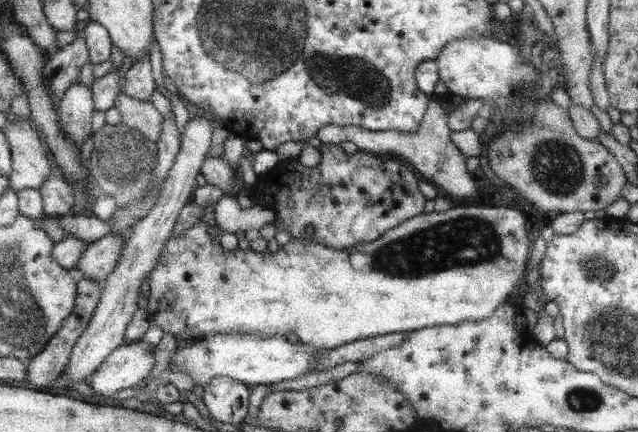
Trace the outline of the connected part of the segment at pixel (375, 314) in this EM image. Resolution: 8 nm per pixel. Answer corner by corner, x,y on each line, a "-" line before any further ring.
461,203
452,205
449,209
440,212
430,211
419,216
407,218
395,228
383,232
375,241
360,243
351,249
333,249
323,245
319,241
312,240
312,234
307,239
291,237
289,242
279,248
277,252
266,250
255,252
252,250
241,251
237,247
227,250
221,247
220,236
213,237
209,231
209,225
197,222
193,227
186,229
181,235
174,235
168,241
162,253
159,265
155,268
151,277
151,295
148,297
148,313
156,321
163,331
170,333
175,338
179,335
189,335
205,338
217,334
257,334
260,336
284,336
294,332
299,341
314,345
323,349
335,349
343,344
355,340
375,336
385,336
394,333
407,333
415,330
441,326
457,325
462,321
483,321
492,316
497,308
507,302
509,293
515,285
521,285
527,265
527,229
525,229
525,217
507,207
483,207

